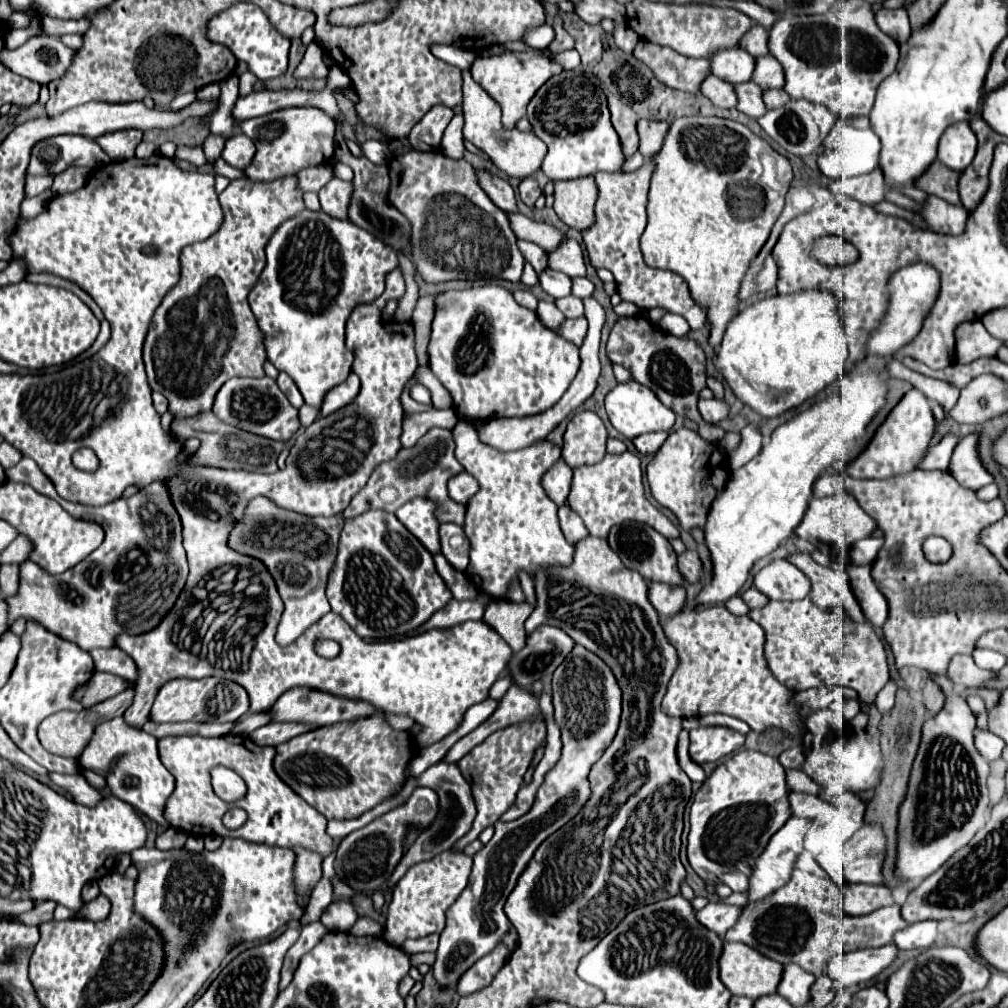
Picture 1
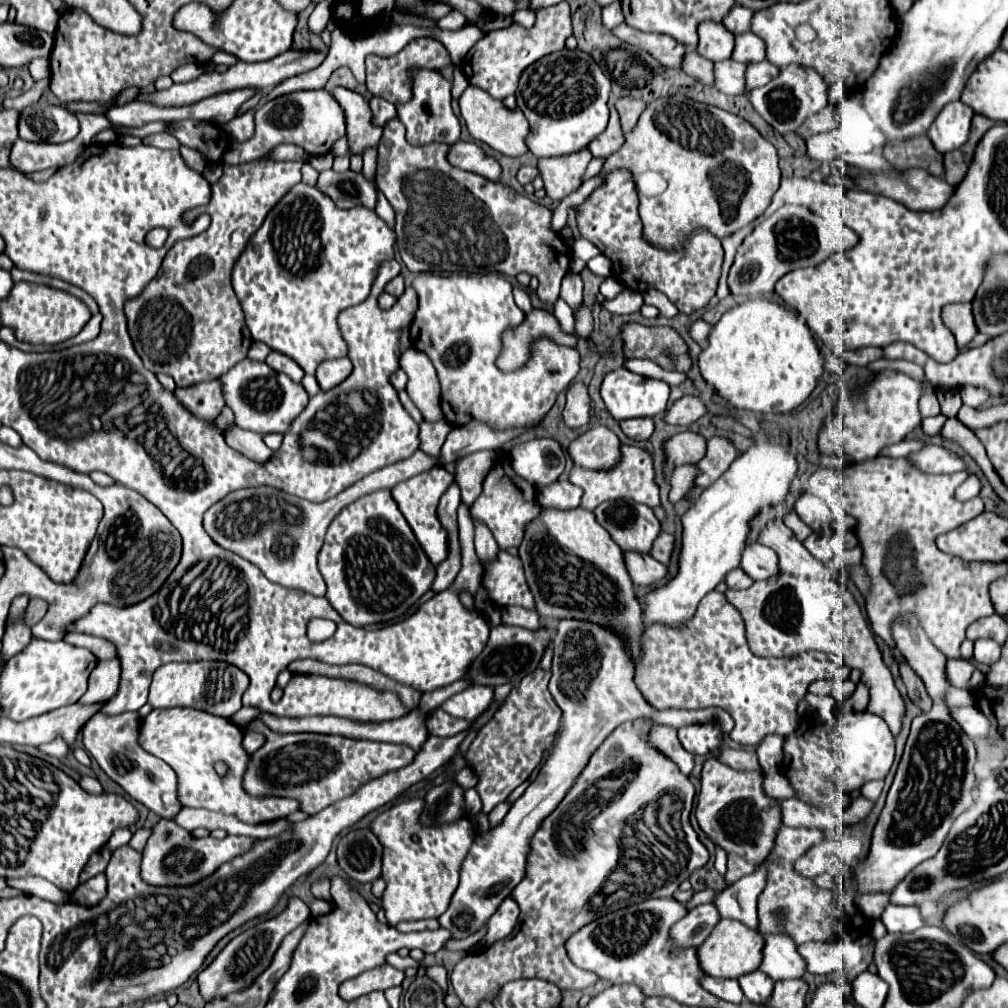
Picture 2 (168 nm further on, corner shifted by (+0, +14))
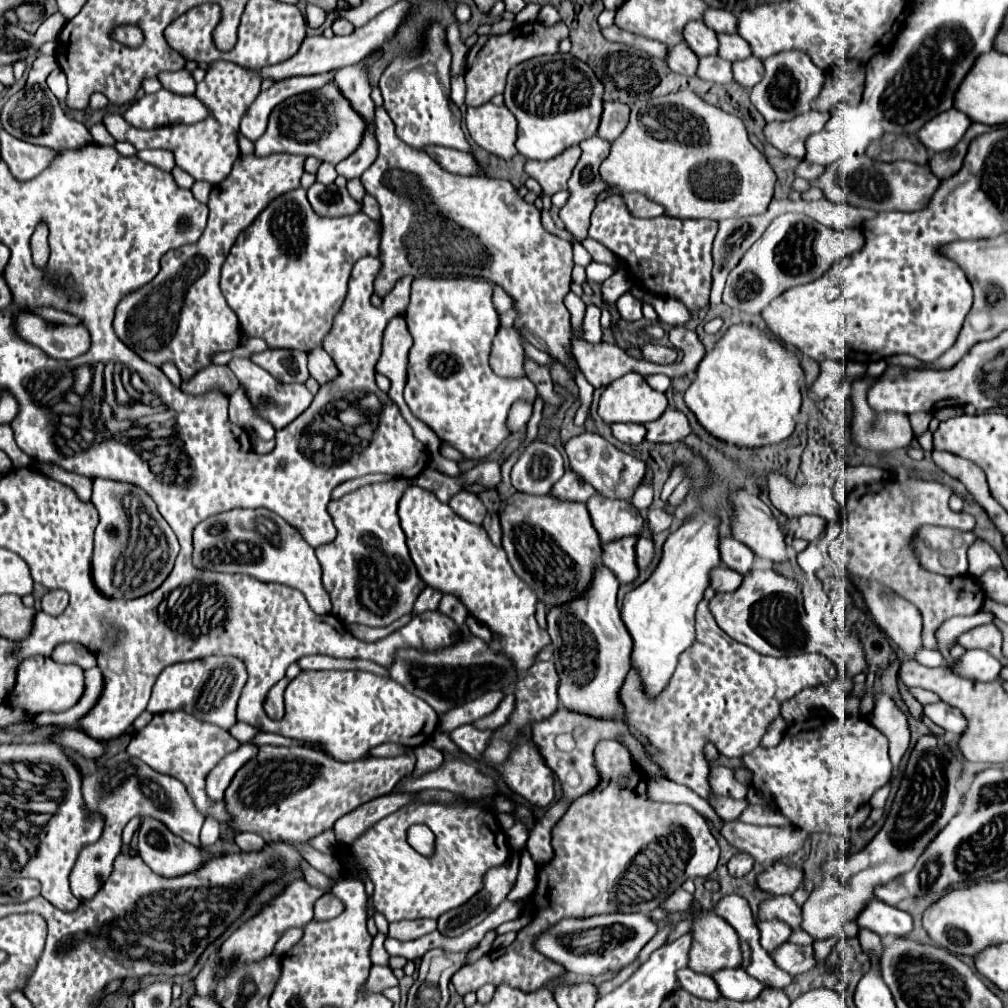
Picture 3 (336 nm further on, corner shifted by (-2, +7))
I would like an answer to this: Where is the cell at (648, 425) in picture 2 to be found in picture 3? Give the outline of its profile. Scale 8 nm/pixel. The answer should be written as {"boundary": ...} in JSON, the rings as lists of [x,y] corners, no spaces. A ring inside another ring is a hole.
{"boundary":[[[613,424],[611,432],[617,440],[621,440],[625,444],[641,444],[645,438],[643,424]]]}

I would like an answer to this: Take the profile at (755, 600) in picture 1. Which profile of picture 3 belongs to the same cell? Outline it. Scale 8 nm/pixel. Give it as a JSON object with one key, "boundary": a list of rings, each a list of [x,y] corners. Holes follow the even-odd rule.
{"boundary":[[[721,564],[719,568],[711,570],[709,576],[709,586],[715,592],[733,592],[735,588],[739,588],[743,576],[739,576],[739,572],[731,572],[731,568],[727,568],[725,564]]]}

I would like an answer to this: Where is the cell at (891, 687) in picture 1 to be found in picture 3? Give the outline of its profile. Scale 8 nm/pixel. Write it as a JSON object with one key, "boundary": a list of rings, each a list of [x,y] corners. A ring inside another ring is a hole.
{"boundary":[[[909,478],[905,484],[883,480],[847,504],[847,524],[851,530],[851,546],[849,546],[849,570],[863,578],[875,578],[895,594],[903,596],[911,604],[915,604],[923,614],[923,646],[937,648],[935,630],[941,622],[953,616],[969,616],[979,612],[983,606],[983,590],[971,576],[939,576],[927,572],[919,566],[915,554],[911,552],[911,540],[921,524],[935,526],[951,526],[959,530],[971,530],[975,526],[975,518],[971,514],[957,514],[949,508],[951,490],[939,482],[925,482]]]}

